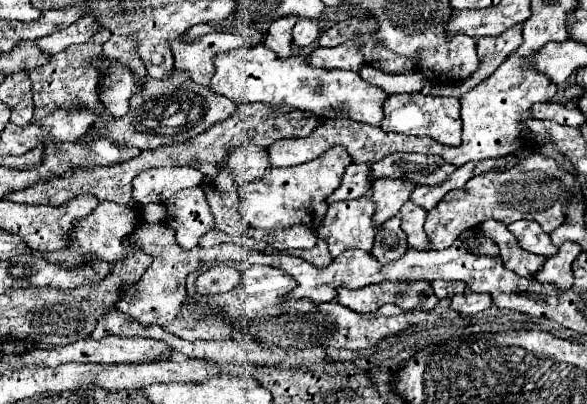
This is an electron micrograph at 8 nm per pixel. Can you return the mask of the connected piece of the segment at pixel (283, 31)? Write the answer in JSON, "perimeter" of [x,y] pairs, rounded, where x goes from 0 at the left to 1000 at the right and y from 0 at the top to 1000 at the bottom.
{"perimeter":[[[489,40],[489,45],[475,45],[475,50],[462,54],[462,74],[451,94],[451,104],[462,99],[462,114],[455,114],[455,119],[462,119],[468,134],[475,134],[479,149],[489,149],[492,139],[499,139],[496,74],[499,74],[503,54],[506,54],[503,40]]]}

